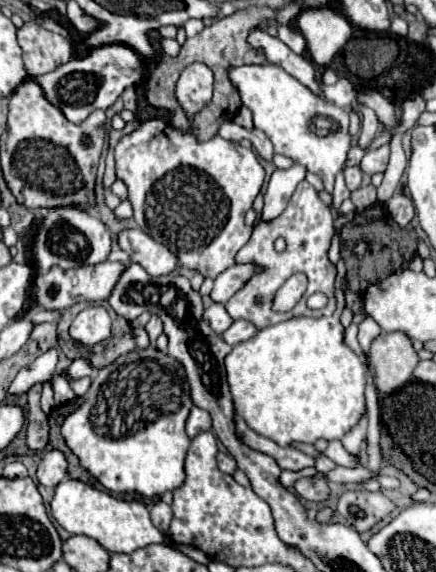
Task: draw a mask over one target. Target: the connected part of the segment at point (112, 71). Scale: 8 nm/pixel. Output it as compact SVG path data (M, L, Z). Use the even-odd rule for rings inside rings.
M103 45L97 49L89 49L85 55L73 55L67 65L59 65L51 73L43 73L39 77L27 75L27 79L35 81L47 101L55 105L71 123L81 123L95 109L107 109L115 103L115 99L123 93L125 87L135 85L145 75L145 67L141 57L127 45Z

